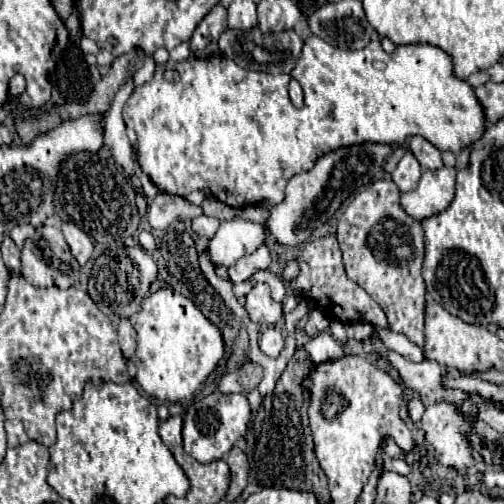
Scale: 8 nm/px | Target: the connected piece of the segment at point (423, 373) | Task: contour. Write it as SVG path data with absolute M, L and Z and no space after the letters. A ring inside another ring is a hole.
M376 338L376 342L366 340L364 342L364 350L366 352L378 352L384 358L388 358L390 364L394 368L398 368L400 378L404 380L404 384L408 388L416 390L420 396L424 396L424 400L430 402L430 404L436 404L440 400L444 400L448 404L462 404L464 400L468 400L468 392L442 386L444 368L438 362L434 362L434 360L424 360L420 364L410 362L410 360L402 358L400 354L388 350L378 338Z

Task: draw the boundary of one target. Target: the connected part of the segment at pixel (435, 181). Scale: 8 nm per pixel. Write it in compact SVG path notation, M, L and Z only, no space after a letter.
M444 166L440 170L424 170L418 188L402 194L402 208L416 220L426 220L434 214L440 214L454 198L454 182L454 168Z

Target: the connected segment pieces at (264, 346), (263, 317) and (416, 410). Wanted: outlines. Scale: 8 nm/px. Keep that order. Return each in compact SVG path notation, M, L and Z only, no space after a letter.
M268 326L262 336L260 336L260 350L270 356L270 358L278 358L278 354L284 348L284 334L280 328L276 326Z
M254 284L246 296L246 310L250 314L250 320L260 326L276 324L282 320L282 306L272 300L268 284Z
M412 398L408 402L408 416L410 416L410 420L418 422L422 418L422 414L424 414L424 402L420 398Z

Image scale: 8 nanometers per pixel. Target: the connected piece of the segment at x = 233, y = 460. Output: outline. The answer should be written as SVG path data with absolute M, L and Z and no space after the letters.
M232 448L230 454L226 456L226 462L230 466L230 476L232 476L232 482L230 482L230 488L228 488L228 496L226 500L228 502L234 502L238 500L238 496L242 494L244 486L246 486L246 476L248 476L248 458L246 454L240 450L240 448Z

